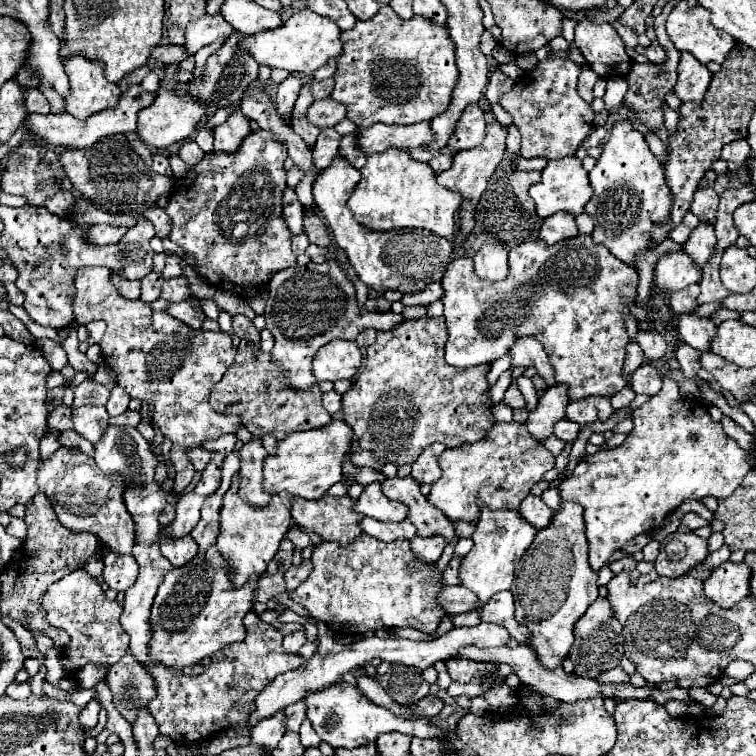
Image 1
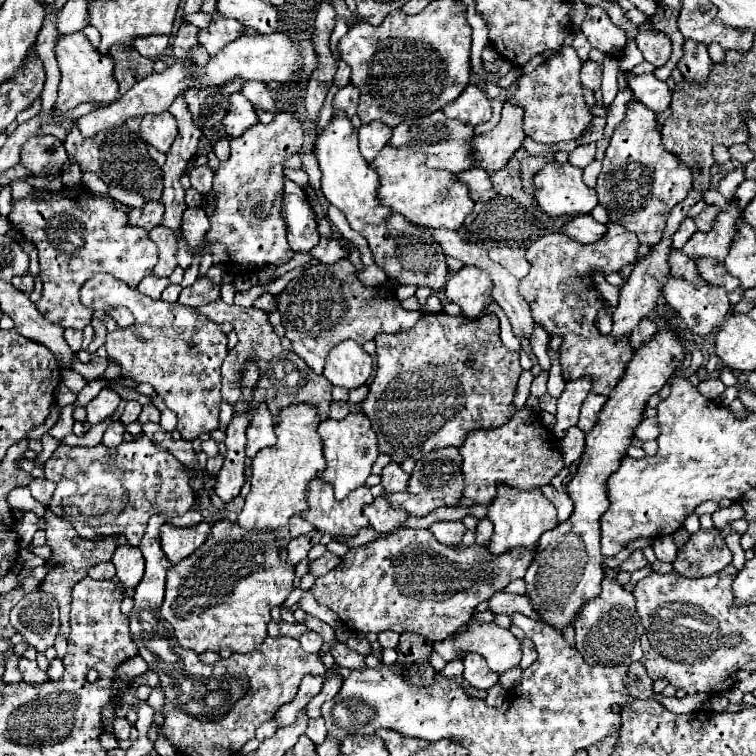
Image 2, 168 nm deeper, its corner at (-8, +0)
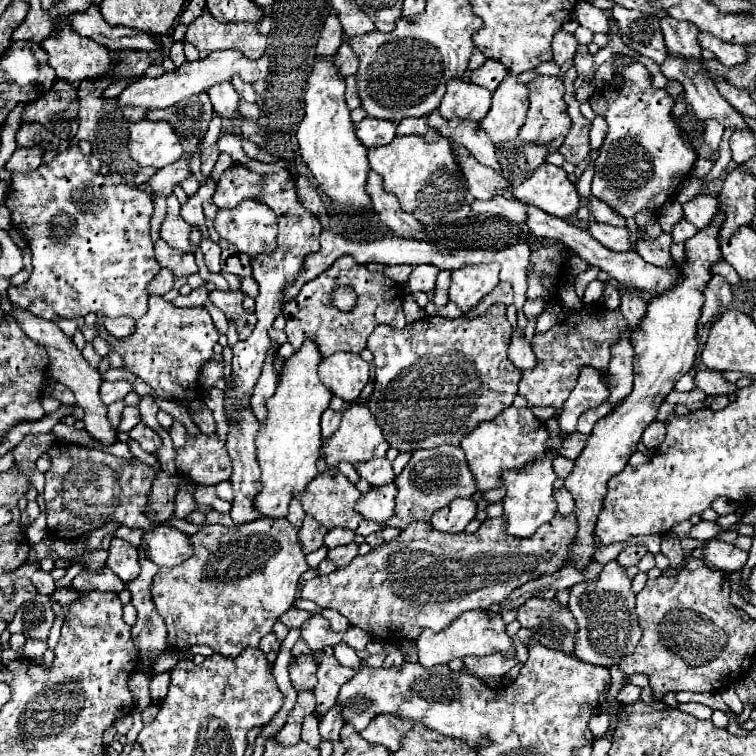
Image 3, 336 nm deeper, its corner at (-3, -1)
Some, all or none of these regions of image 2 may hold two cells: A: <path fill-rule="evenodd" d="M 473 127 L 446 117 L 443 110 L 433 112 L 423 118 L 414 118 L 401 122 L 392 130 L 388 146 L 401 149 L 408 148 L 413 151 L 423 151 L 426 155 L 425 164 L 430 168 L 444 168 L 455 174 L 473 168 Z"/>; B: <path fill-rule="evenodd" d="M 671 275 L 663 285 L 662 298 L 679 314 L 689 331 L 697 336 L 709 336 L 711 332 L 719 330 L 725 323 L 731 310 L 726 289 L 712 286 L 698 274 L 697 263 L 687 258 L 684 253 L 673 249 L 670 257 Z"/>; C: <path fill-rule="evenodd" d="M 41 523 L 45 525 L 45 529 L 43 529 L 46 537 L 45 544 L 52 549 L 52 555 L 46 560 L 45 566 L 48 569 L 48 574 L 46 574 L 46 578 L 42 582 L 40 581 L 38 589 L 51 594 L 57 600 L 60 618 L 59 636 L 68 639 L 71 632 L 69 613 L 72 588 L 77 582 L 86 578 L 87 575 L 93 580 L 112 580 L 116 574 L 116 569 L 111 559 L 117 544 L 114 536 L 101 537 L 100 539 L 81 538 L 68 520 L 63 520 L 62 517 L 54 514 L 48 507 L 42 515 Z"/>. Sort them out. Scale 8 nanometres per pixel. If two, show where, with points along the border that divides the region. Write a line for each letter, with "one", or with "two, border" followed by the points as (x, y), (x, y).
A: one
B: two, border (671, 276), (693, 282), (700, 279)
C: two, border (110, 561), (95, 563), (88, 570), (89, 574)

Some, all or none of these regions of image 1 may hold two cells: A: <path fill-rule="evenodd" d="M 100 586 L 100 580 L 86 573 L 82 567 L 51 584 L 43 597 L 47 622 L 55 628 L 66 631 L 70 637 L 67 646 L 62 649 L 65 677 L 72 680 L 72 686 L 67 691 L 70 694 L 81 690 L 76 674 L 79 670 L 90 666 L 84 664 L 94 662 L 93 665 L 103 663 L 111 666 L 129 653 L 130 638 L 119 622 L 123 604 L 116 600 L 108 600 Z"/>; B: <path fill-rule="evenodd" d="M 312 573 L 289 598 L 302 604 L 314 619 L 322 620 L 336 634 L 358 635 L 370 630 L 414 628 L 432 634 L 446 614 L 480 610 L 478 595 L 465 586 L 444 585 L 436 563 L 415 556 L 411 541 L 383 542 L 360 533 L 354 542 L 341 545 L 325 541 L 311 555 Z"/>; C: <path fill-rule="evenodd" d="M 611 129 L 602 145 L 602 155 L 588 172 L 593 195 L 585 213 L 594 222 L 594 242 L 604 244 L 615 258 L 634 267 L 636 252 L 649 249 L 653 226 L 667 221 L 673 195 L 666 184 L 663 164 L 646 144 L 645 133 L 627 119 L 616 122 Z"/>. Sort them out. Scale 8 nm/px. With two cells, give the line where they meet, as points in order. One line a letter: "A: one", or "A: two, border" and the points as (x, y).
A: one
B: two, border (445, 588), (437, 595), (436, 599), (438, 604), (447, 613)
C: one

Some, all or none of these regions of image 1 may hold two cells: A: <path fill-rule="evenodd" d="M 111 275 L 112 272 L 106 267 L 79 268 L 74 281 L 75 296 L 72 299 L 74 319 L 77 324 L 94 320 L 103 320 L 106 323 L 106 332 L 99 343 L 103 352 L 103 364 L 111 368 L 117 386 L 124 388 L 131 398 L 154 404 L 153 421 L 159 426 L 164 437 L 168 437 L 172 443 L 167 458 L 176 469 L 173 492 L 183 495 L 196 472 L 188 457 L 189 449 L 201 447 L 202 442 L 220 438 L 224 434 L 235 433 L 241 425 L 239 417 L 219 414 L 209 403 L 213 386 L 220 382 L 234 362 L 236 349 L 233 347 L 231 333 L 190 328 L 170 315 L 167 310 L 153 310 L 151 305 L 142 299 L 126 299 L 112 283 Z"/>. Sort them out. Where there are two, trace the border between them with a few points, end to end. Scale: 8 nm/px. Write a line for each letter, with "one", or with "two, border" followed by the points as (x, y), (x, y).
A: one

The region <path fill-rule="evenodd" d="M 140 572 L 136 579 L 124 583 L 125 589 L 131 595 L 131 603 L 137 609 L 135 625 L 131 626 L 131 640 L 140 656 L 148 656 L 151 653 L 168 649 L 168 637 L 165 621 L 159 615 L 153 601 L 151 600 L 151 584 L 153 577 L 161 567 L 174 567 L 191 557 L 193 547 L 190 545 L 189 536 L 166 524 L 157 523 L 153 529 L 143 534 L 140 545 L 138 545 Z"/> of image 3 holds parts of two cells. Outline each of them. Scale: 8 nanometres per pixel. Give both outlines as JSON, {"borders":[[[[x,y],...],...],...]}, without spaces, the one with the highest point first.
{"borders":[[[[159,523],[143,534],[138,550],[145,552],[145,557],[159,568],[181,565],[193,554],[186,533]]],[[[139,552],[139,564],[138,577],[124,585],[131,595],[130,602],[137,609],[137,622],[131,626],[131,640],[140,656],[148,656],[167,650],[168,637],[165,621],[162,621],[150,595],[153,577],[160,568],[145,557],[145,552]]]]}

